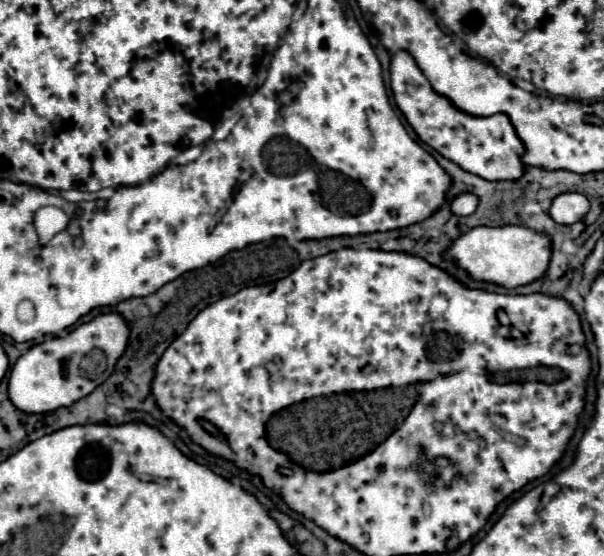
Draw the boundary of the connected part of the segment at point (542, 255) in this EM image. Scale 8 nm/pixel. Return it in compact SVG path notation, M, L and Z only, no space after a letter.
M514 225L474 227L452 241L452 247L446 251L446 259L454 261L474 281L486 281L514 289L544 275L550 261L550 239L532 229Z

